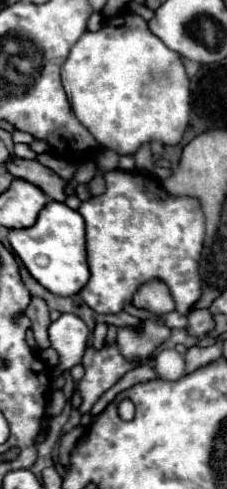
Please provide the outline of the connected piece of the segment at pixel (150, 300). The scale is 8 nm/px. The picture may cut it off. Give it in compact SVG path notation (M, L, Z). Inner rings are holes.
M157 280L143 284L137 290L137 294L133 296L133 304L135 304L135 308L143 308L151 314L157 314L157 324L165 324L163 314L175 310L175 302L173 302L167 286Z

